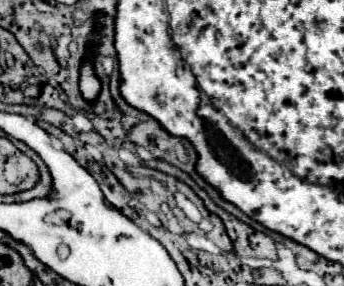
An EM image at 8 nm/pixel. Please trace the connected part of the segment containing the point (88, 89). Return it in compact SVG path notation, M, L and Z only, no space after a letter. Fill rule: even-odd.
M83 62L83 66L81 66L81 84L79 86L81 86L81 92L83 92L85 100L97 98L97 94L99 94L99 80L95 78L93 68L91 68L89 62Z

